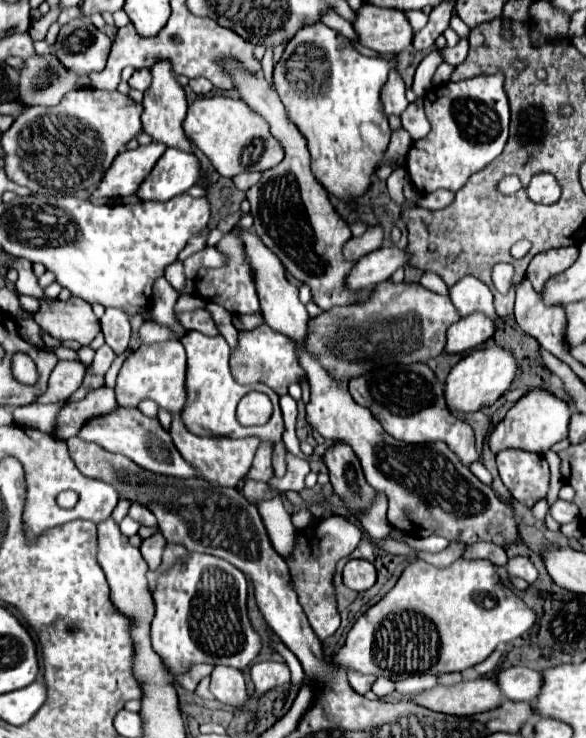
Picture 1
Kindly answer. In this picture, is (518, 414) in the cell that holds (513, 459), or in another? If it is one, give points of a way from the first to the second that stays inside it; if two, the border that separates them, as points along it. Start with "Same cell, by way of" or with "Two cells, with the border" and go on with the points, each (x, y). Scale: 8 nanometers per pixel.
Two cells, with the border (496, 455), (501, 450), (506, 449), (528, 450), (529, 452), (544, 454)

